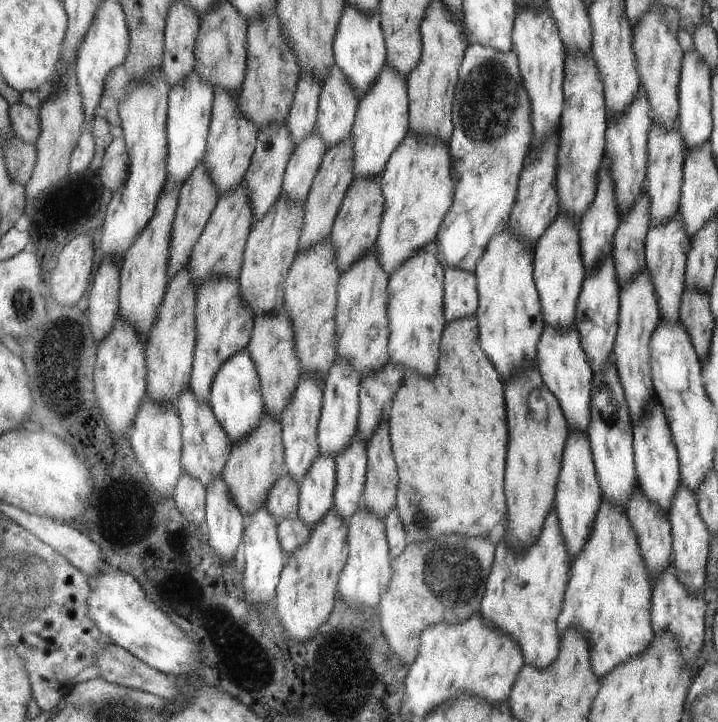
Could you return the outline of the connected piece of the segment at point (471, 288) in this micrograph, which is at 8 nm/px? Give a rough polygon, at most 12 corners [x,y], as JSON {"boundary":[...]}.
{"boundary":[[475,272],[444,274],[446,322],[475,316]]}

